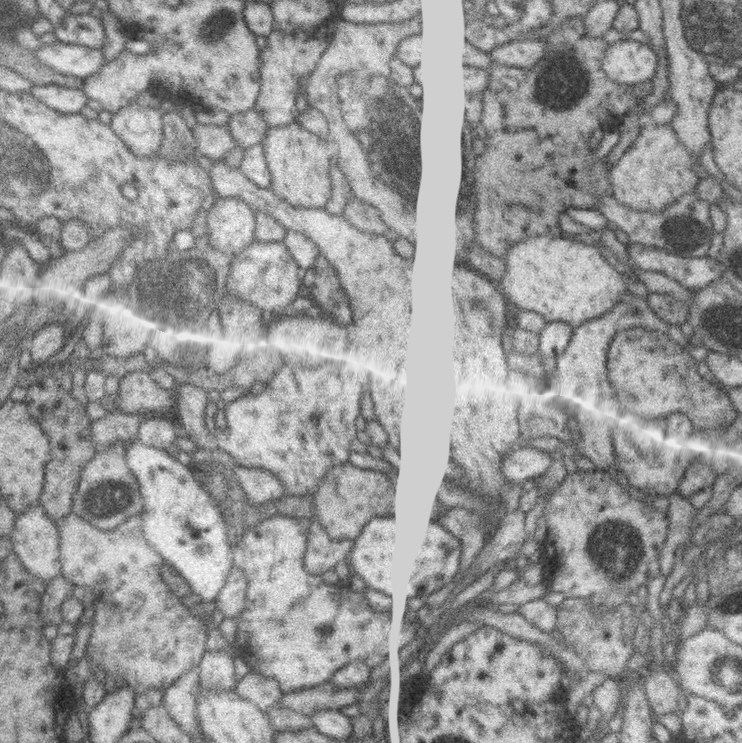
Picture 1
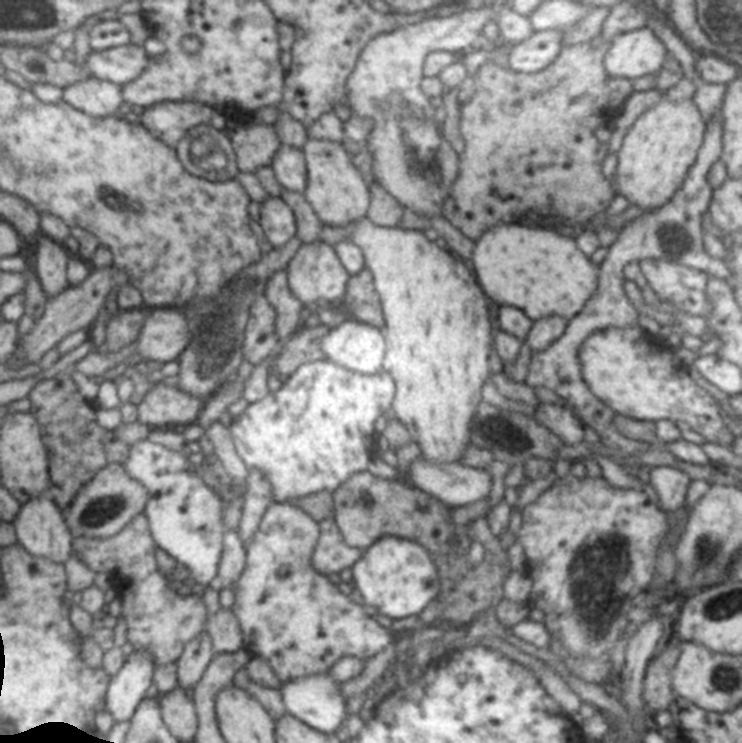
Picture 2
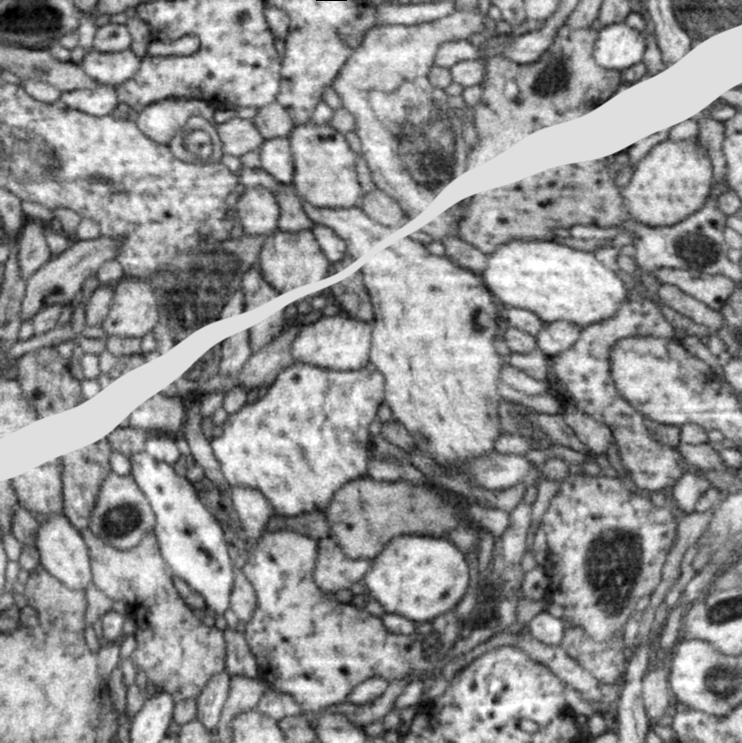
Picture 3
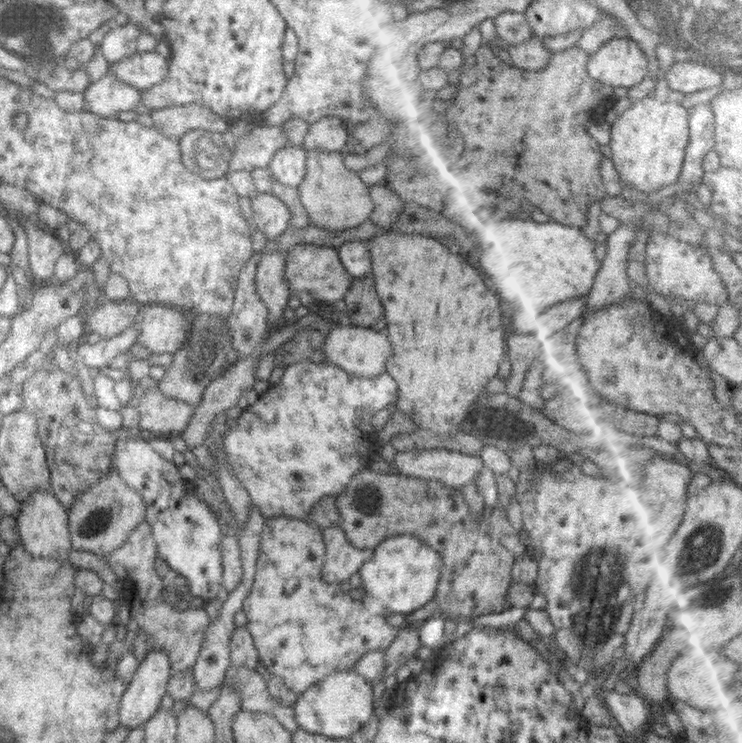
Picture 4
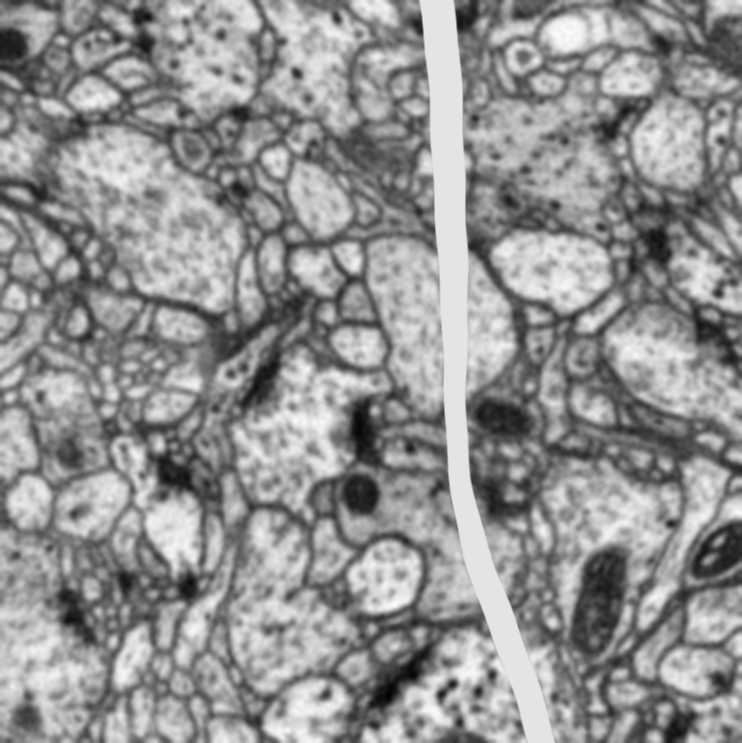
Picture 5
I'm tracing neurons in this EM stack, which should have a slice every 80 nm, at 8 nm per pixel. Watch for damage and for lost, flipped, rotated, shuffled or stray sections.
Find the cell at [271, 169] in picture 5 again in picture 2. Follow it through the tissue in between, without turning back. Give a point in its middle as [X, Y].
[290, 167]

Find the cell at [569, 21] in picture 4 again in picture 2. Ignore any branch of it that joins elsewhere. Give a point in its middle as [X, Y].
[561, 13]

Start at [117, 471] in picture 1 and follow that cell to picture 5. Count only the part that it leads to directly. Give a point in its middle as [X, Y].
[88, 508]

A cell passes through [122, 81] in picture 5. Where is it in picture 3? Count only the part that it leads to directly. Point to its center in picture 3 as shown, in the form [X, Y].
[114, 69]

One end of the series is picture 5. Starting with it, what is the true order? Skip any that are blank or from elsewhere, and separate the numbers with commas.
5, 4, 2, 3, 1

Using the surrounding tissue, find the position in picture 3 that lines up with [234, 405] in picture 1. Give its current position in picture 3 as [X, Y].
[232, 416]

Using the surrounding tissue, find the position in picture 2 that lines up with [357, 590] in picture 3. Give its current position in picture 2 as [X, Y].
[343, 573]

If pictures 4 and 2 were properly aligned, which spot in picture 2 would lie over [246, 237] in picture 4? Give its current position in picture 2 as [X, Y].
[258, 241]

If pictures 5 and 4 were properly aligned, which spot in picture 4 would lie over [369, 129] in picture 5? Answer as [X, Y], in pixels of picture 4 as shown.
[394, 118]

